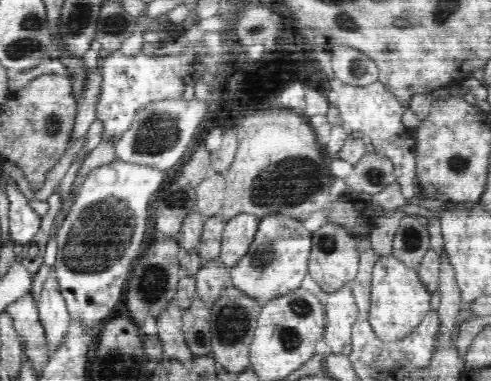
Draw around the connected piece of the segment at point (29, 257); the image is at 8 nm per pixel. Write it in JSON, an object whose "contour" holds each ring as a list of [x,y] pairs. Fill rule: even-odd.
{"contour":[[[53,192],[46,201],[49,203],[50,208],[42,217],[38,232],[33,236],[31,241],[22,244],[22,251],[19,254],[20,264],[29,270],[31,277],[33,277],[34,273],[43,265],[45,246],[50,238],[49,234],[53,227],[55,216],[60,210],[59,194]]]}

